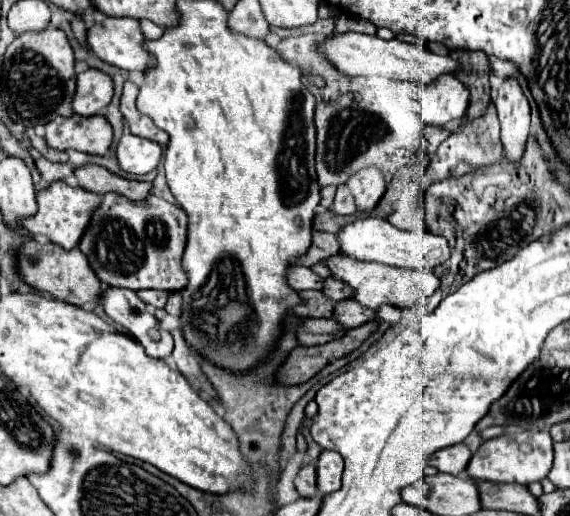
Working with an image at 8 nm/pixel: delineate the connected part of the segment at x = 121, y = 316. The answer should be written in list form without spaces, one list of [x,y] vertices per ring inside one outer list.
[[[106,286],[100,292],[100,304],[104,312],[120,326],[128,328],[128,332],[146,348],[146,352],[154,358],[166,358],[172,348],[170,332],[158,326],[158,320],[148,310],[148,306],[136,296],[134,290]]]

